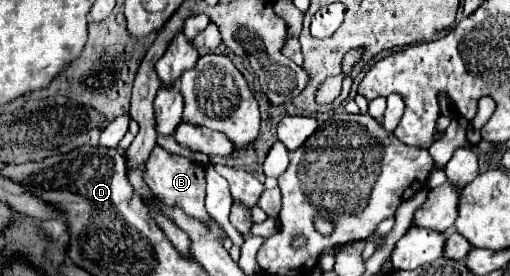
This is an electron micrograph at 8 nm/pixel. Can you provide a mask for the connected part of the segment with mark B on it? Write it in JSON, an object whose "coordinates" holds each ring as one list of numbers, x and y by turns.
{"coordinates":[[155,145,149,159,143,165,143,179,147,187,167,205,181,207,187,215,201,221,209,217,205,211,205,167,201,167,199,163,193,163,191,159,181,157,181,155,173,155,165,151,163,147]]}

